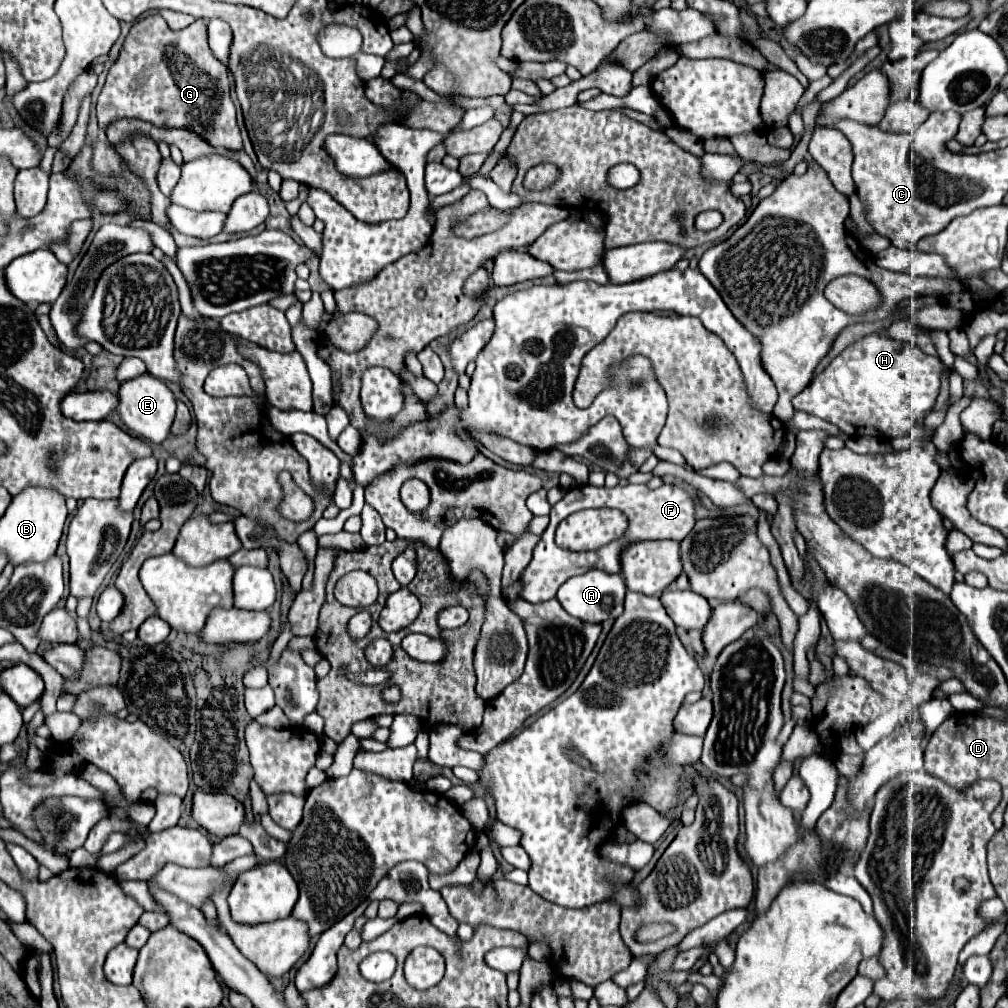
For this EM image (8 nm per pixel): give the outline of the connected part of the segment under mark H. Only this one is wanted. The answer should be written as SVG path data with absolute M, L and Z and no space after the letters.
M870 333L848 345L840 355L836 355L830 365L820 375L816 375L802 393L792 399L792 405L794 409L818 415L820 419L834 423L850 437L870 435L886 441L892 437L908 435L910 429L916 423L920 425L924 421L924 415L932 409L940 391L940 371L944 367L938 357L930 357L922 353L922 349L918 349L916 355L914 349L918 347L912 345L912 349L908 349L908 343L904 341L896 341L880 333Z

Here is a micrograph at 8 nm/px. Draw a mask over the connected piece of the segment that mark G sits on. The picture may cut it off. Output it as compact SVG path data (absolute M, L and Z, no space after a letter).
M158 13L136 21L124 39L118 59L112 63L108 71L104 89L98 97L96 111L98 111L98 123L102 129L114 119L138 117L144 121L152 121L154 125L160 125L160 127L192 129L214 147L242 149L242 137L236 125L236 109L230 99L228 69L212 55L208 47L207 26L202 20L194 21L182 31L172 31Z

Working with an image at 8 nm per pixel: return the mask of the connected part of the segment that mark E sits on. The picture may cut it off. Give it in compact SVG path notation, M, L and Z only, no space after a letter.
M144 373L144 375L120 385L116 415L126 425L126 431L130 435L148 439L150 443L162 443L170 435L174 413L176 413L176 399L174 399L172 391L168 389L168 385L164 381L150 377L150 373Z

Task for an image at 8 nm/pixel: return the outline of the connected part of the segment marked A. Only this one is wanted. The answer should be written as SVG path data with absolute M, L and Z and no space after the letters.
M592 569L584 575L578 577L570 577L560 589L556 599L564 605L564 609L576 617L582 619L586 623L602 623L606 619L616 619L622 613L622 603L624 603L624 595L626 595L626 585L622 575L610 575L598 569Z

